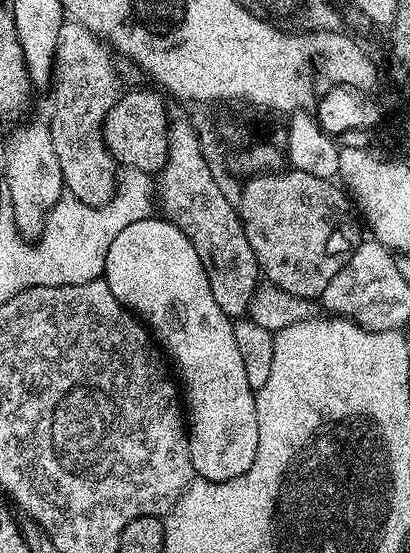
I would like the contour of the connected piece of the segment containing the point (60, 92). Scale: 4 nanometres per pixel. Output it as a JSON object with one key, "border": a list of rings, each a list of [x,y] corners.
{"border":[[[66,19],[53,59],[53,117],[48,117],[47,123],[51,130],[51,142],[55,145],[55,155],[59,158],[59,170],[63,170],[68,195],[92,208],[108,204],[109,199],[117,193],[119,183],[119,165],[105,145],[105,135],[101,132],[107,114],[123,95],[117,68],[109,55],[111,52],[104,40],[87,30],[87,26],[83,26],[78,20]]]}

